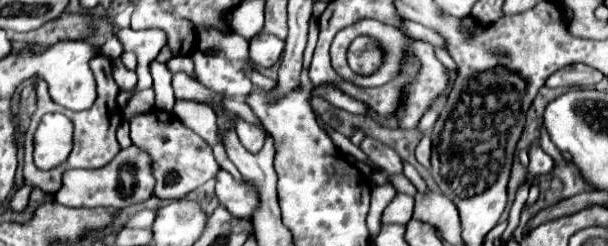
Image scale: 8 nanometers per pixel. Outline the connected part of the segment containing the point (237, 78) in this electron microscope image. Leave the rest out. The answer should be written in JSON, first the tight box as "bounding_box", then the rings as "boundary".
{"bounding_box":[191,50,253,98],"boundary":[[[195,50],[191,58],[195,62],[197,80],[205,88],[227,98],[245,98],[249,96],[249,92],[253,92],[253,84],[247,74],[233,62],[229,62],[225,56],[209,56],[201,50]]]}

